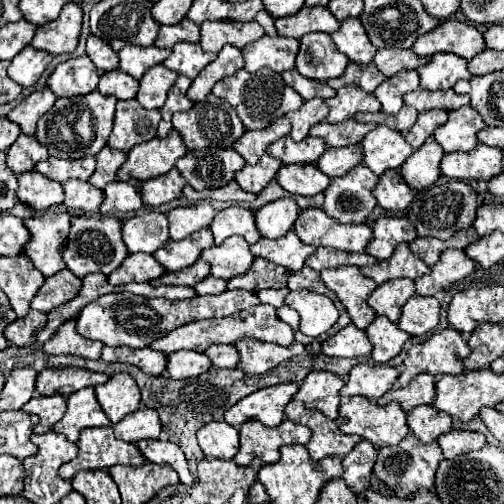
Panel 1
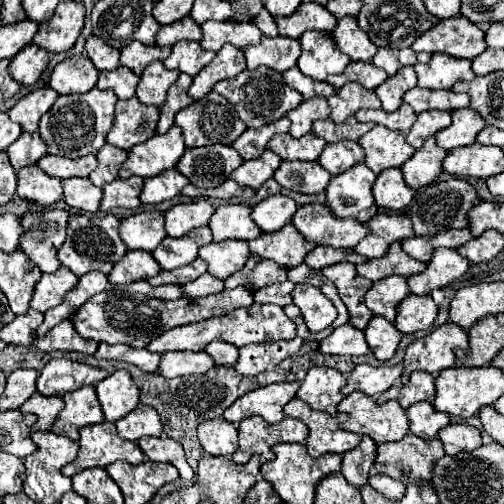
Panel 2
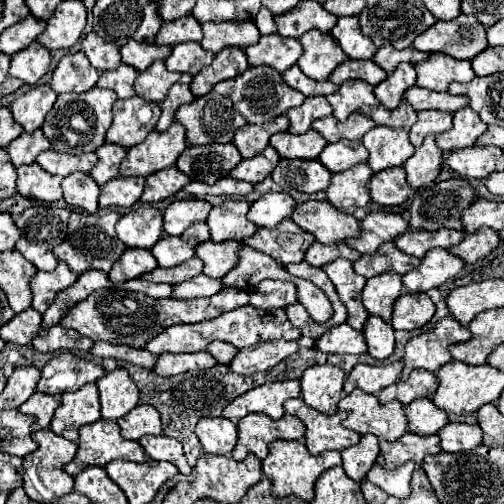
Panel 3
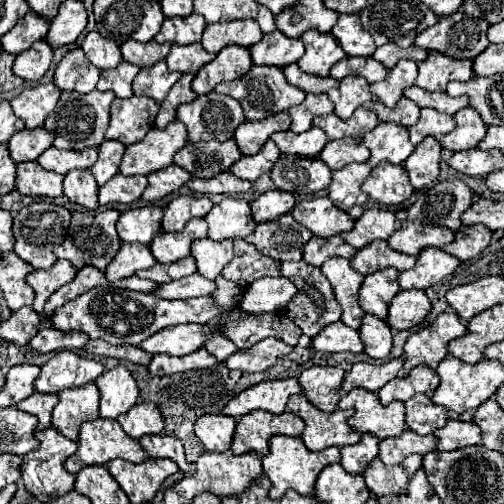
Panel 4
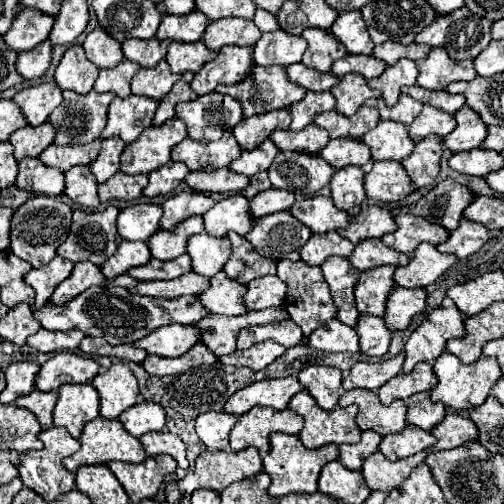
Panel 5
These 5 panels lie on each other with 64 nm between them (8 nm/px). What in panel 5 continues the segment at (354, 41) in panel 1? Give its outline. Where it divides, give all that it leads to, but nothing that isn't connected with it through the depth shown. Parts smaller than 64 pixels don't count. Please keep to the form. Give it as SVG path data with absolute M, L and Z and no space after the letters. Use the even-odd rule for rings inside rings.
M360 10L340 12L336 22L332 24L330 32L346 46L350 54L372 54L372 38L368 34L368 28L362 20Z

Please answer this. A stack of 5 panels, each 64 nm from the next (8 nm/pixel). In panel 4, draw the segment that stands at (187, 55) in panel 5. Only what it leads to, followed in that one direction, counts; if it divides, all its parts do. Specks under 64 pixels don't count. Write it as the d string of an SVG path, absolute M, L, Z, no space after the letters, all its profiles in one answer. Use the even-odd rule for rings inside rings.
M200 42L186 44L186 46L172 44L172 50L166 58L170 70L174 70L174 72L192 72L192 74L196 74L210 60L214 60L214 54L206 52Z

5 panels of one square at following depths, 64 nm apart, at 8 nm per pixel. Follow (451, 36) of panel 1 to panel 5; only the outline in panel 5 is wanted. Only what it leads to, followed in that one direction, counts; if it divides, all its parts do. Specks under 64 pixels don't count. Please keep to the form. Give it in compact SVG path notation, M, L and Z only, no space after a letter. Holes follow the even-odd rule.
M464 6L450 14L436 16L436 20L416 36L416 42L444 48L454 60L466 60L476 58L490 44L490 28L492 22L488 18L472 14Z

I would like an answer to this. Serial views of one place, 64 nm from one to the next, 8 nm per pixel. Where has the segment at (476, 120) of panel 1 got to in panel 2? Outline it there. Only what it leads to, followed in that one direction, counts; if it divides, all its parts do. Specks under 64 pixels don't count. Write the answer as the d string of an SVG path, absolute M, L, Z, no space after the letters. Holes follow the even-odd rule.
M460 108L452 112L452 124L436 134L436 144L446 152L458 146L470 146L476 142L478 132L486 126L482 116L478 116L472 108Z

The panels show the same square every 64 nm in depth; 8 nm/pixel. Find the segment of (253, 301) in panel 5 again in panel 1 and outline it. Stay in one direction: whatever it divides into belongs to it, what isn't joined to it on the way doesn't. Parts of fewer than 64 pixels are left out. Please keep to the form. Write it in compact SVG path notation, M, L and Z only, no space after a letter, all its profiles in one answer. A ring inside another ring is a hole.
M268 288L268 290L260 290L256 294L258 294L258 298L260 298L262 304L272 304L272 306L280 308L280 306L284 306L284 298L286 298L288 292L290 292L288 288L278 288L278 290Z

